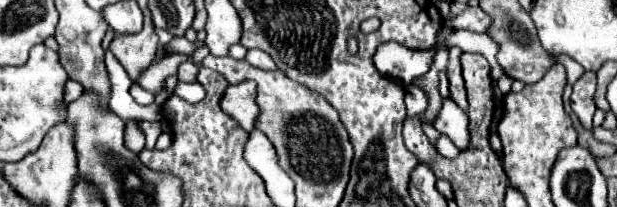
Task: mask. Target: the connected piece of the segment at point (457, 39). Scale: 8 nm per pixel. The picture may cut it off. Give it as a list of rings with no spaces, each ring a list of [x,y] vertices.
[[[457,30],[451,32],[451,36],[447,38],[447,46],[459,46],[463,52],[479,52],[487,58],[489,66],[491,66],[491,78],[493,82],[497,82],[503,76],[503,68],[497,64],[495,54],[497,54],[497,42],[491,40],[487,34],[475,34],[475,32],[467,32],[467,30]]]

